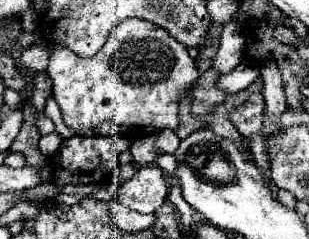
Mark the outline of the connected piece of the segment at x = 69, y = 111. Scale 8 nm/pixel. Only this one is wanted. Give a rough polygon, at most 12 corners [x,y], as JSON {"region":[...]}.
{"region":[[118,23],[92,57],[48,43],[64,123],[130,141],[178,127],[200,73],[166,29]]}

